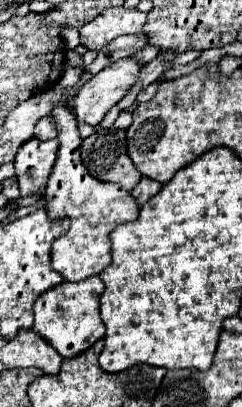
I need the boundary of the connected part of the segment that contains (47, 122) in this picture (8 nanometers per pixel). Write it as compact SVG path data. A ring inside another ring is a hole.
M49 116L41 118L41 122L35 126L35 136L41 140L51 140L57 136L57 126L53 124L53 120Z

